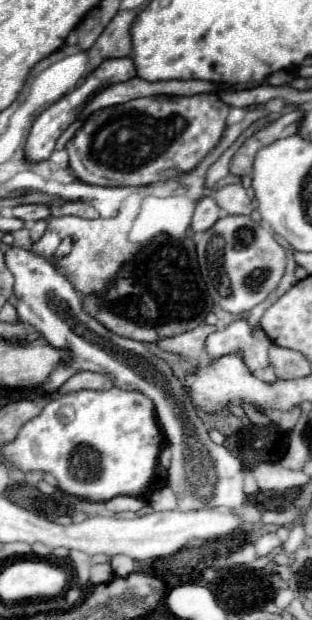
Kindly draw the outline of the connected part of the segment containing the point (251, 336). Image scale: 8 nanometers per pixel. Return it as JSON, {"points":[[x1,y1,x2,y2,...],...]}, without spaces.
{"points":[[237,319,221,331,215,331,207,337,207,357,217,359,231,351,241,351,245,363,251,371,263,369,269,365,269,347,271,339,265,335,261,325,251,327,247,319]]}

